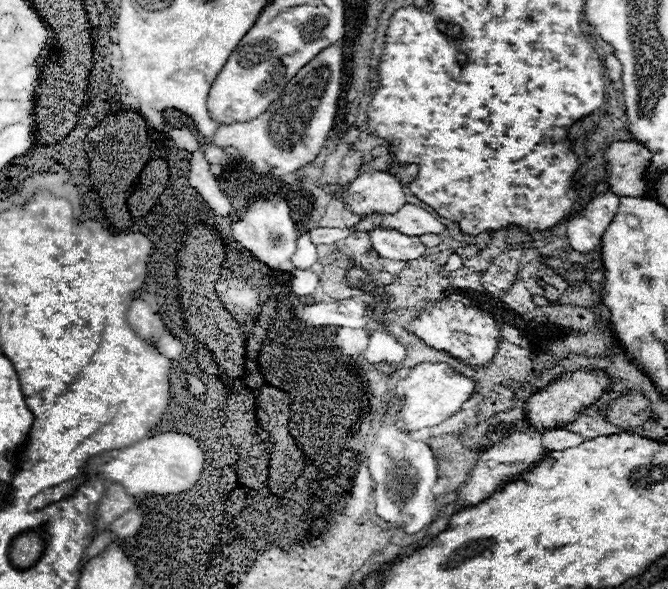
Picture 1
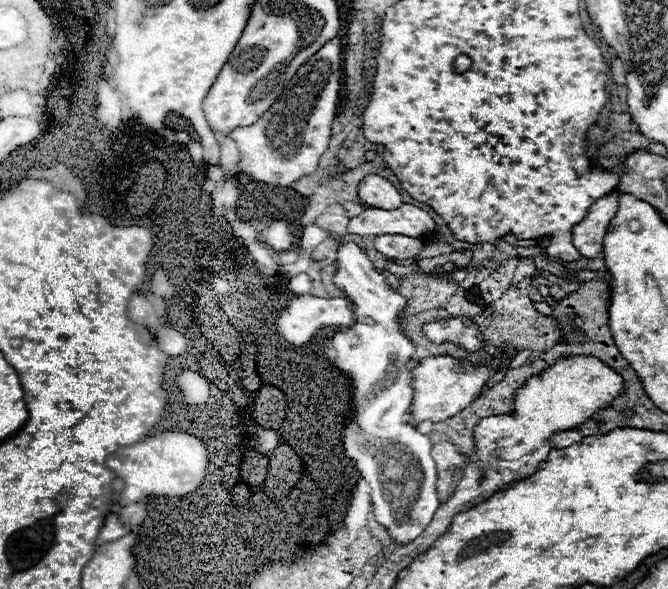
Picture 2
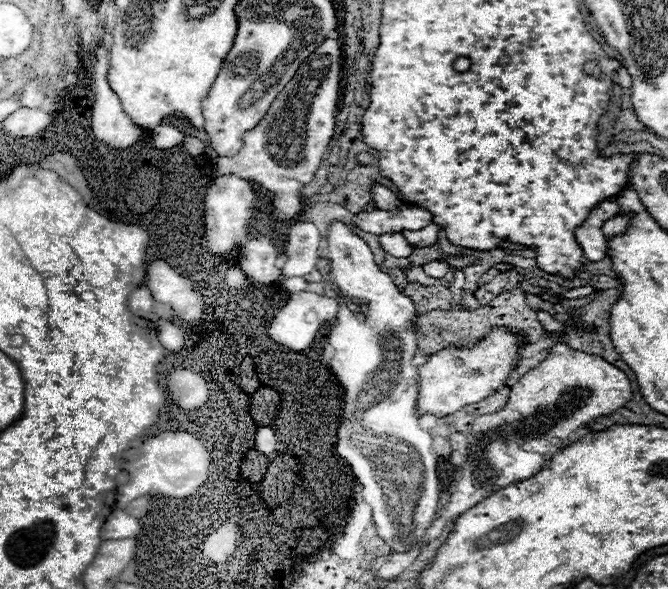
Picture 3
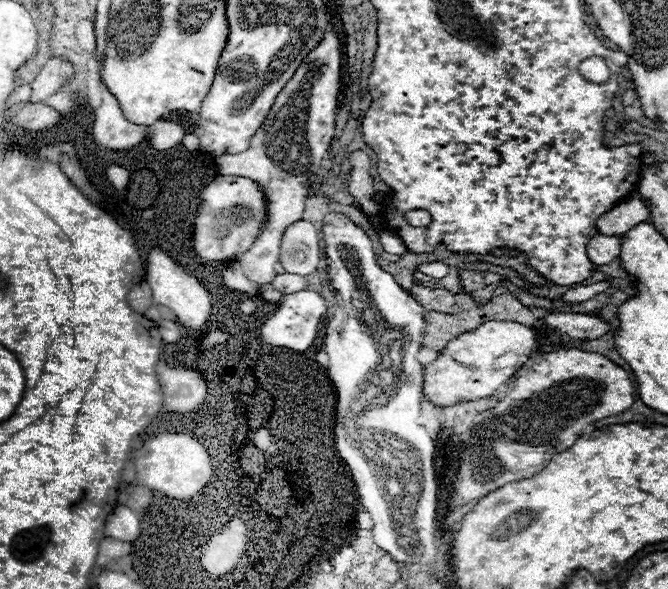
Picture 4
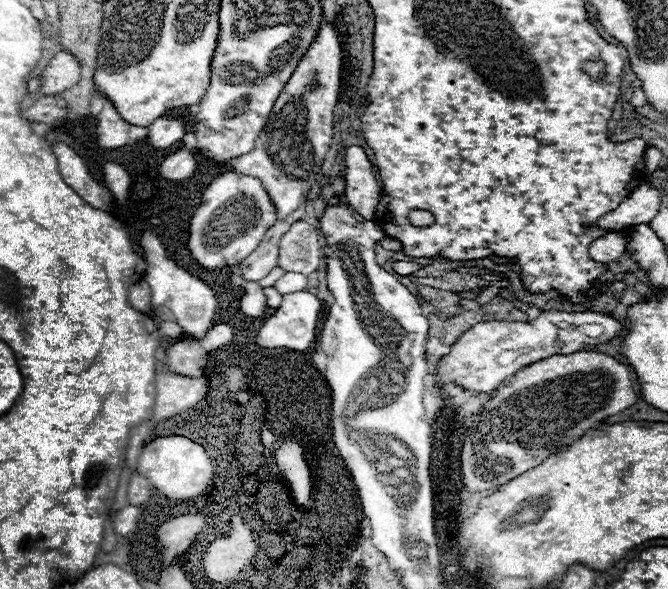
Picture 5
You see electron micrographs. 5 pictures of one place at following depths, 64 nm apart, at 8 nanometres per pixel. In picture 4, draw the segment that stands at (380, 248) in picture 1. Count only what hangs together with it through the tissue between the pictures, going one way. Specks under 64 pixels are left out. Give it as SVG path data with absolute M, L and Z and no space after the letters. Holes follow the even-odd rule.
M382 234L382 236L380 236L380 244L382 244L384 252L388 252L388 254L402 256L402 254L408 252L408 248L406 248L404 242L402 242L402 238L398 238L396 234Z

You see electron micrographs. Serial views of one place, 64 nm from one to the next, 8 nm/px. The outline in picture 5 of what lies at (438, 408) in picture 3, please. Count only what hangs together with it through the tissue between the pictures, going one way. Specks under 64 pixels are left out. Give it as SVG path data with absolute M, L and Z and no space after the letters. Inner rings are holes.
M542 312L532 322L482 322L468 332L464 332L452 350L436 364L434 376L436 386L458 384L474 394L496 390L508 376L516 370L544 360L552 354L570 354L584 350L586 346L596 346L616 338L622 332L622 324L608 314L598 312Z

